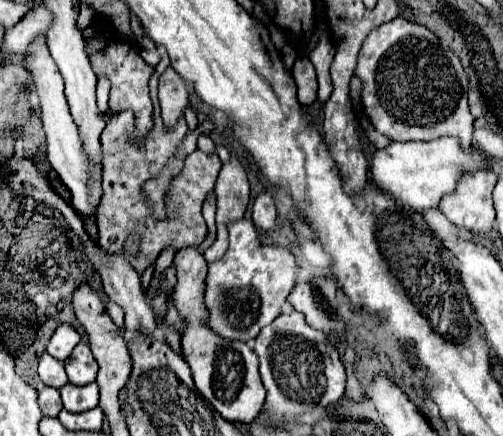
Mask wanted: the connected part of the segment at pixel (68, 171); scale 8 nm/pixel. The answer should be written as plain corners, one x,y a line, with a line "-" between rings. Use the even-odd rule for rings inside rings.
35,38
35,42
31,42
21,64
33,76
33,82
37,86
39,104
41,104
41,112
43,112
41,120
43,120
43,130
47,136
47,160
53,166
53,170
57,170
63,184
69,188
71,206
83,216
93,216
95,212
87,202
87,174
89,174
87,158
81,152
79,132
77,132
77,126
69,114
69,104
65,100
65,94
63,94
63,78
55,66
53,58
49,56
49,50
45,46
45,38

